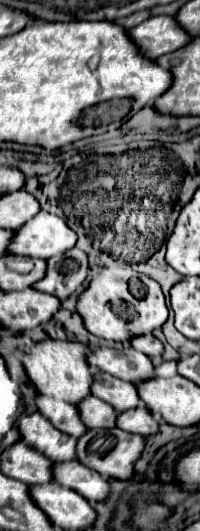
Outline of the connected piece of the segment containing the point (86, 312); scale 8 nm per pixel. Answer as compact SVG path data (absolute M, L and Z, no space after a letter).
M107 266L101 268L99 274L89 282L85 292L81 292L77 300L77 314L83 318L83 326L105 340L113 342L127 342L139 334L153 332L155 328L163 326L163 322L169 316L169 310L165 306L165 296L161 292L161 286L149 278L147 274L141 274L141 296L131 294L129 280L139 276L131 268L125 266Z

